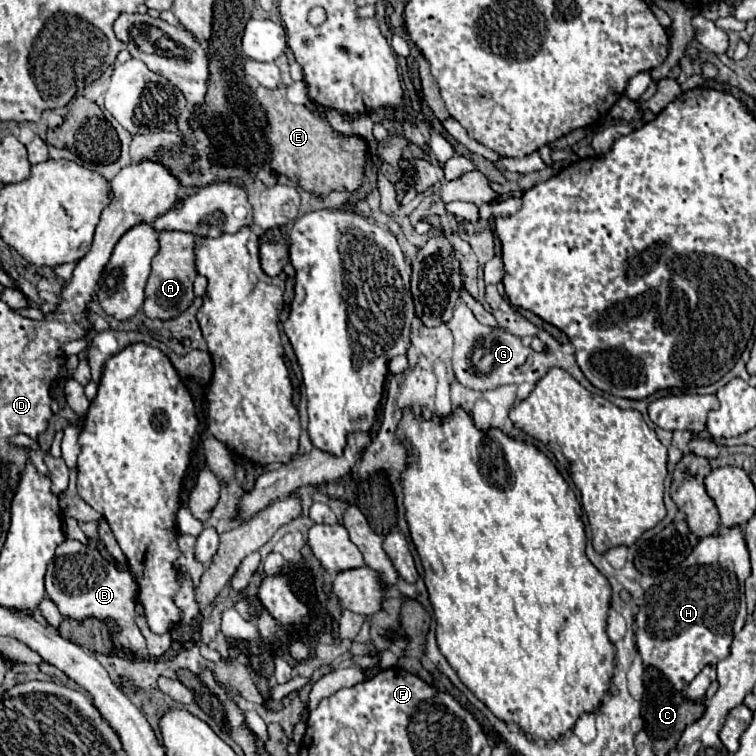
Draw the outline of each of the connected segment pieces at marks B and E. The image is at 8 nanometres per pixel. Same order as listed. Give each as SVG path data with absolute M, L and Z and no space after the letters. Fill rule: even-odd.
M65 540L57 546L55 558L47 566L47 596L55 602L63 618L85 620L85 618L113 618L121 634L129 640L137 656L145 656L145 638L135 626L135 596L137 582L129 570L117 570L115 564L107 562L97 550L85 548L79 540Z
M279 84L275 90L263 86L251 88L253 100L265 112L265 142L271 148L269 166L273 172L287 176L291 182L299 184L305 192L315 196L327 196L333 190L357 190L363 182L367 142L361 136L339 134L321 114L311 112L307 106L291 104L285 98L285 88L285 84Z

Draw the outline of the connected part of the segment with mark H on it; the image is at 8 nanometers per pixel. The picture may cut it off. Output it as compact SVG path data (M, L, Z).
M733 526L717 536L703 538L677 568L657 576L635 616L635 638L643 666L657 668L677 692L683 692L703 666L713 666L727 658L731 638L747 618L743 586L749 574L745 536Z

